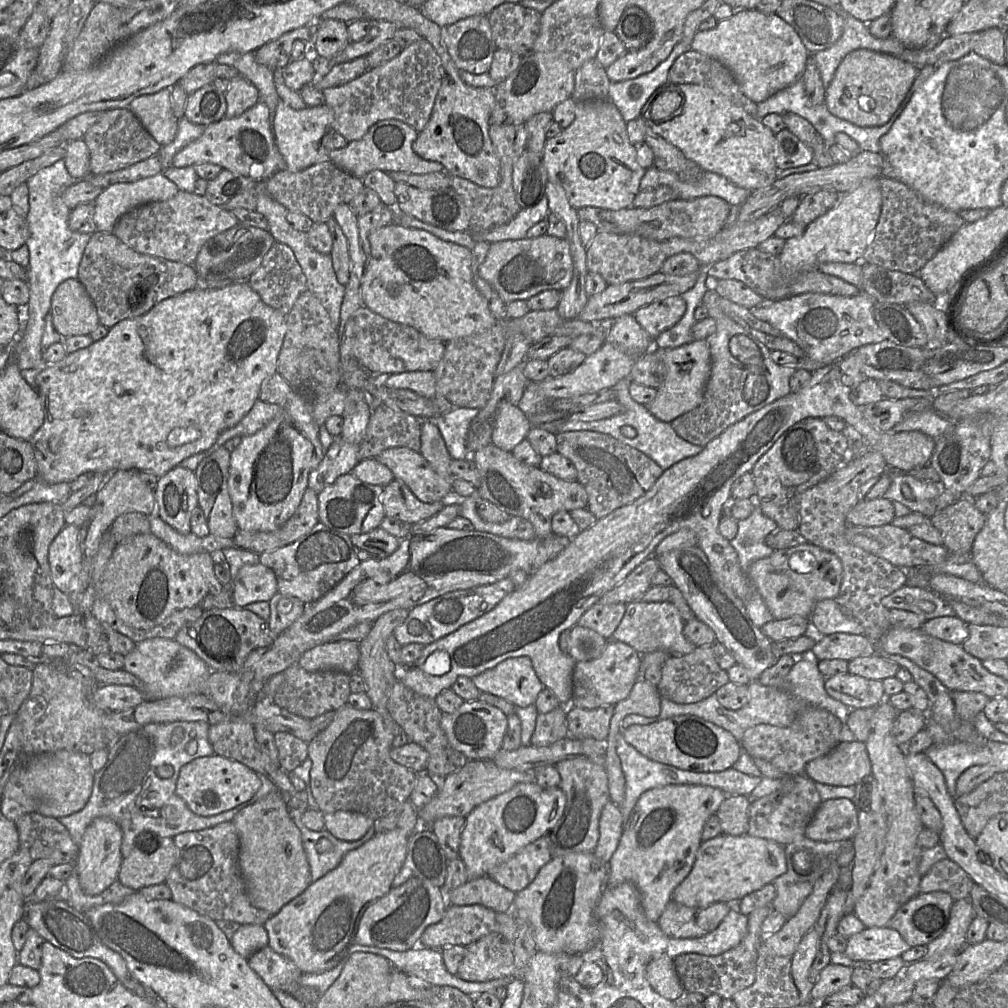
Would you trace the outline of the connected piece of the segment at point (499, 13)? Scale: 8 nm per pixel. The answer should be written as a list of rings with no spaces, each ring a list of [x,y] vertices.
[[[505,2],[487,16],[498,49],[521,56],[531,52],[540,32],[542,13],[526,8],[521,3]]]

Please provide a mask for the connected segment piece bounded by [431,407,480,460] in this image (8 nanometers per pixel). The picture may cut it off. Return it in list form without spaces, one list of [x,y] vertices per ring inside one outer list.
[[[454,407],[443,415],[431,419],[439,428],[448,452],[455,460],[469,459],[468,431],[480,409]]]

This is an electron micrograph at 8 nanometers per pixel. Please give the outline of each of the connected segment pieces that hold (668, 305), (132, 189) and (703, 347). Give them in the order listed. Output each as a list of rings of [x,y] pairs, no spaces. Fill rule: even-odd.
[[[670,296],[638,309],[633,315],[648,335],[656,339],[662,332],[677,324],[686,311],[682,296]]]
[[[161,172],[131,182],[120,182],[103,189],[94,202],[94,220],[97,231],[112,233],[116,222],[125,213],[140,205],[164,201],[175,196],[179,191],[177,185]]]
[[[705,339],[693,340],[675,348],[657,350],[665,367],[665,376],[657,396],[647,407],[659,420],[671,423],[675,418],[698,407],[704,395],[711,370],[710,348]]]

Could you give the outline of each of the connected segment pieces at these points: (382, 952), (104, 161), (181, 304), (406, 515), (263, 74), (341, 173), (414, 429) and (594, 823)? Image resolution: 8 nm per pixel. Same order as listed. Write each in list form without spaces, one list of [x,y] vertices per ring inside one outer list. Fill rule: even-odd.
[[[353,943],[349,947],[349,953],[354,952],[354,951],[374,953],[376,955],[382,956],[386,958],[387,960],[389,960],[393,964],[393,966],[395,966],[398,970],[401,970],[411,976],[415,976],[421,980],[424,980],[427,983],[429,983],[431,986],[455,987],[459,989],[460,991],[462,991],[463,993],[470,995],[472,997],[478,996],[483,992],[490,992],[495,995],[495,990],[498,987],[506,988],[513,977],[511,976],[511,977],[506,977],[506,978],[499,978],[499,979],[494,979],[494,980],[490,980],[486,982],[465,981],[461,979],[460,977],[458,977],[457,975],[451,974],[450,972],[447,971],[443,963],[441,950],[425,948],[421,946],[416,946],[406,951],[394,951],[394,950],[377,948],[377,947],[372,947],[372,946],[357,945]]]
[[[129,108],[110,109],[103,113],[83,136],[90,154],[90,173],[101,174],[125,168],[159,154],[161,145],[143,127]]]
[[[235,281],[222,288],[194,288],[158,302],[141,316],[118,322],[109,328],[104,338],[88,347],[68,353],[56,363],[44,364],[36,375],[44,422],[29,440],[37,462],[36,478],[49,484],[69,483],[85,472],[110,474],[128,469],[150,471],[160,478],[184,459],[209,449],[220,434],[238,424],[250,411],[258,399],[263,381],[277,372],[278,355],[286,333],[286,316],[264,303],[248,281]]]
[[[393,480],[384,487],[381,495],[385,515],[411,525],[437,514],[446,501],[425,503],[420,501],[401,480]]]
[[[247,52],[247,53],[236,53],[238,56],[236,60],[232,63],[232,66],[237,69],[239,75],[246,78],[252,84],[254,84],[260,95],[260,101],[264,102],[270,111],[270,122],[271,122],[271,129],[272,129],[272,120],[275,115],[276,107],[280,101],[280,97],[277,93],[273,71],[265,65],[259,64],[255,59],[255,52]]]
[[[326,160],[298,172],[291,172],[286,168],[277,171],[263,180],[257,180],[255,186],[233,196],[223,206],[228,211],[233,208],[254,211],[258,196],[265,192],[288,210],[302,213],[313,222],[326,223],[339,205],[349,204],[364,187],[363,180]]]
[[[377,404],[372,409],[365,437],[360,443],[358,462],[376,458],[384,450],[395,447],[420,452],[422,422],[419,417],[400,409]]]
[[[587,756],[566,758],[554,765],[560,775],[558,787],[564,792],[566,802],[561,818],[544,835],[551,857],[574,852],[593,852],[599,839],[601,811],[610,801],[606,769]]]

